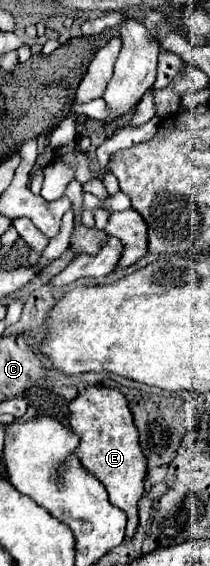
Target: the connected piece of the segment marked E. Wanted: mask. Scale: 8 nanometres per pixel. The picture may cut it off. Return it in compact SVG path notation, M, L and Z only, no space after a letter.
M88 387L86 393L78 395L70 403L70 427L80 433L80 445L76 449L80 463L104 483L110 503L128 515L126 537L132 537L138 527L136 505L144 495L146 457L140 449L138 429L128 409L126 397L118 389Z

